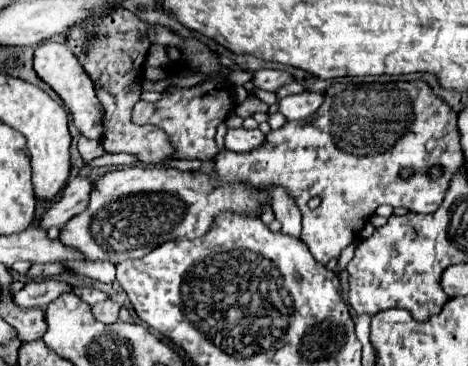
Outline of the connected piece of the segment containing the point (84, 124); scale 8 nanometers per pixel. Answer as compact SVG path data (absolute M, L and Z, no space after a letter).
M45 42L35 46L35 72L37 76L47 82L59 98L65 102L73 116L73 124L77 130L89 138L89 140L101 140L103 136L103 106L99 104L99 98L95 94L91 78L85 74L73 52L67 48L67 44L55 44L55 42Z

